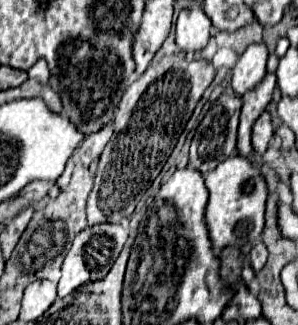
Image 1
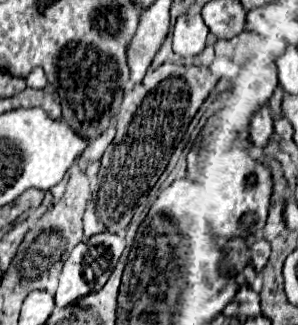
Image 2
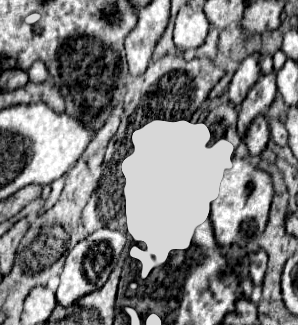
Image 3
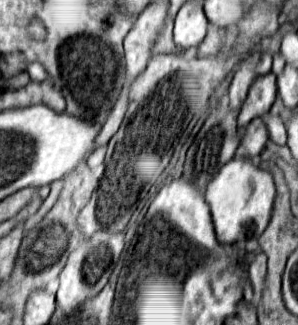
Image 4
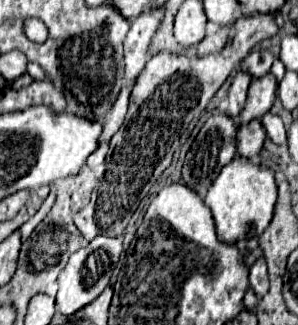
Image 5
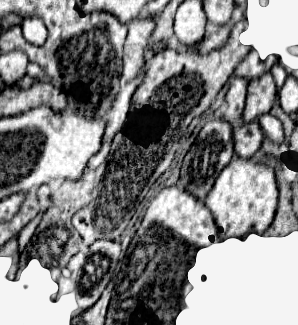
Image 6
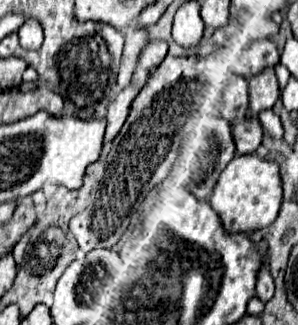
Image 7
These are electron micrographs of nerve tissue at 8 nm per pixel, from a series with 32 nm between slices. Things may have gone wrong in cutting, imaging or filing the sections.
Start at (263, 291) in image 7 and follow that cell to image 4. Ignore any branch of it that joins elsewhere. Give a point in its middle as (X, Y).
(257, 270)

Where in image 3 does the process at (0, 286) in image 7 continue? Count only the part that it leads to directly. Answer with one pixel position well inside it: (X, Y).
(6, 247)

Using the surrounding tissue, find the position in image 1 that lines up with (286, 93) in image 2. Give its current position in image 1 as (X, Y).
(284, 100)

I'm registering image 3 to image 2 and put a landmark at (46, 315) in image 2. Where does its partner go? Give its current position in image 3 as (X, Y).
(48, 308)

